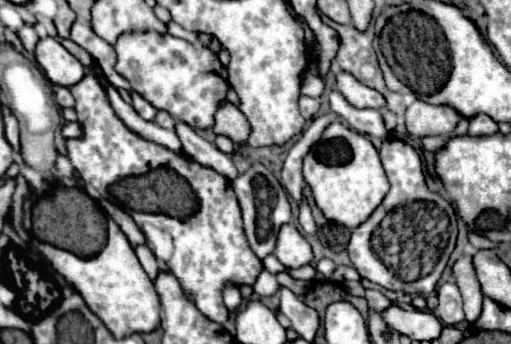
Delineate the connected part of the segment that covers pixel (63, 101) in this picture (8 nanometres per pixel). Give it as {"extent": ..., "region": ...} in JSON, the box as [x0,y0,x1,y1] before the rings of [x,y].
{"extent":[54,87,74,109],"region":[[[54,87],[54,93],[56,93],[56,101],[58,101],[58,105],[64,109],[64,107],[74,107],[74,97],[72,97],[72,93],[70,93],[70,89],[68,87]]]}

